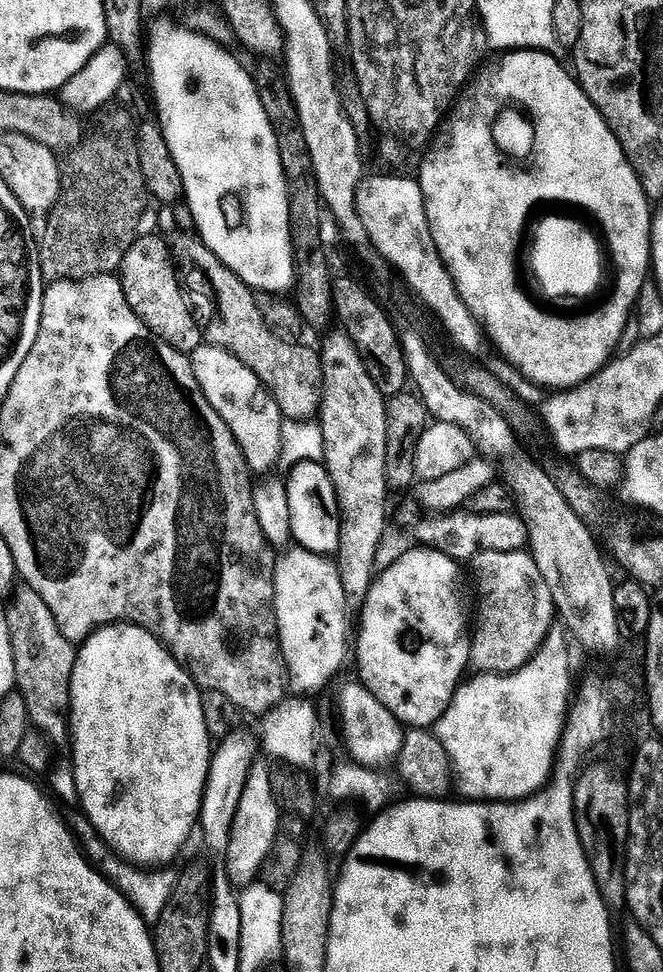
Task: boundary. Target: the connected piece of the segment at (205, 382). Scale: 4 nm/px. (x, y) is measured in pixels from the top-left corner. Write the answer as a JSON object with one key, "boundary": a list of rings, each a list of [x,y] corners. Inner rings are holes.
{"boundary":[[[207,342],[194,350],[190,359],[198,386],[209,400],[210,406],[221,415],[223,422],[233,432],[243,459],[256,468],[275,469],[286,431],[286,417],[258,374],[225,348],[217,348],[215,344]]]}

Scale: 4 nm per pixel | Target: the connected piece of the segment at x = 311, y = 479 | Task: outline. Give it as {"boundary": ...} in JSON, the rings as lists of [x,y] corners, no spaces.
{"boundary":[[[304,461],[287,473],[289,522],[291,539],[306,551],[329,548],[333,554],[340,549],[340,500],[336,496],[334,482],[328,476],[323,463]]]}

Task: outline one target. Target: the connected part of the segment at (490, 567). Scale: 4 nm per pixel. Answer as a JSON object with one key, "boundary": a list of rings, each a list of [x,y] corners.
{"boundary":[[[528,550],[483,552],[471,560],[470,568],[480,595],[480,613],[474,616],[474,631],[470,636],[471,667],[480,674],[505,676],[517,672],[532,660],[554,628],[552,619],[556,620],[558,613],[551,590]]]}

